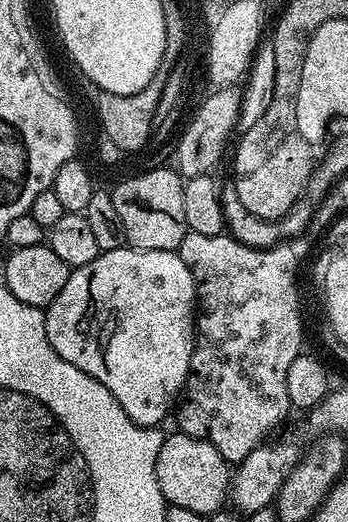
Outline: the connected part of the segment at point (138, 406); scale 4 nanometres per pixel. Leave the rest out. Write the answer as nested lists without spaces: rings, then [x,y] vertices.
[[[129,244],[115,250],[101,251],[96,256],[96,260],[92,260],[92,264],[84,264],[71,269],[68,284],[64,284],[64,288],[60,288],[60,296],[56,296],[56,300],[52,300],[50,305],[45,307],[44,313],[46,315],[46,335],[54,351],[64,360],[68,360],[68,364],[80,368],[80,372],[92,376],[92,380],[104,384],[104,388],[108,388],[108,392],[112,392],[112,396],[118,401],[120,408],[124,408],[124,412],[137,426],[161,427],[163,425],[162,421],[169,414],[171,417],[186,384],[186,377],[190,371],[190,361],[192,360],[192,352],[196,341],[194,277],[188,268],[188,264],[184,264],[184,260],[177,252],[173,250],[135,250]]]

